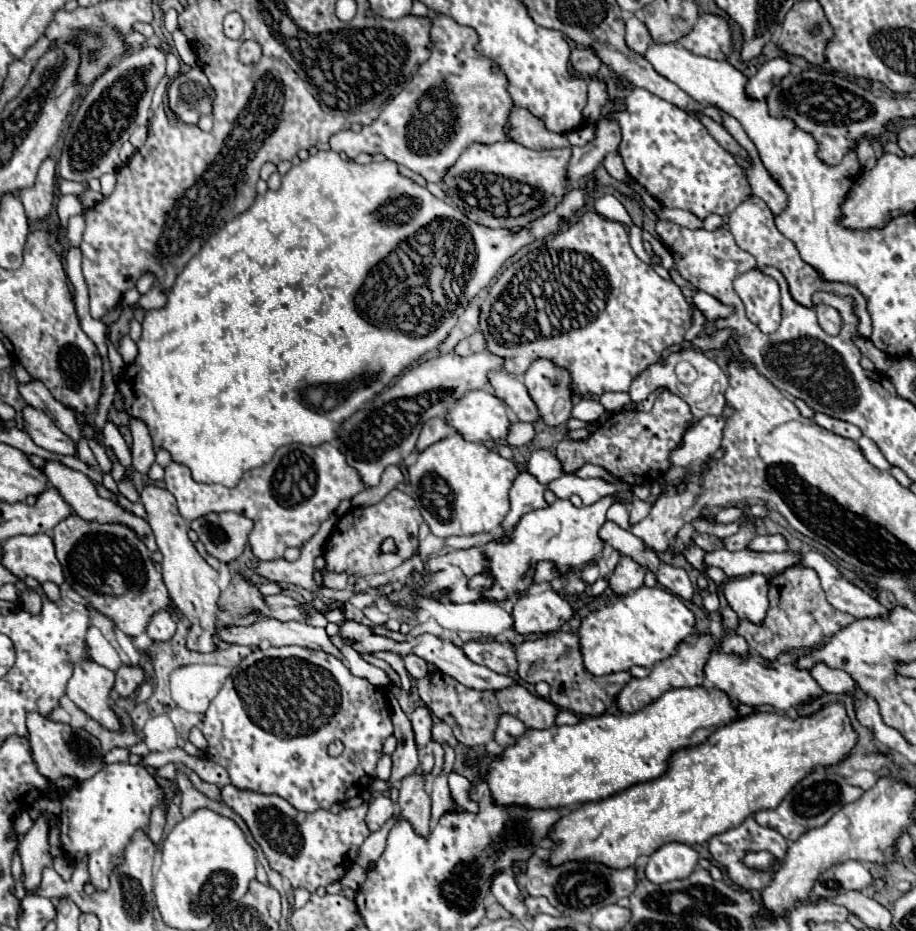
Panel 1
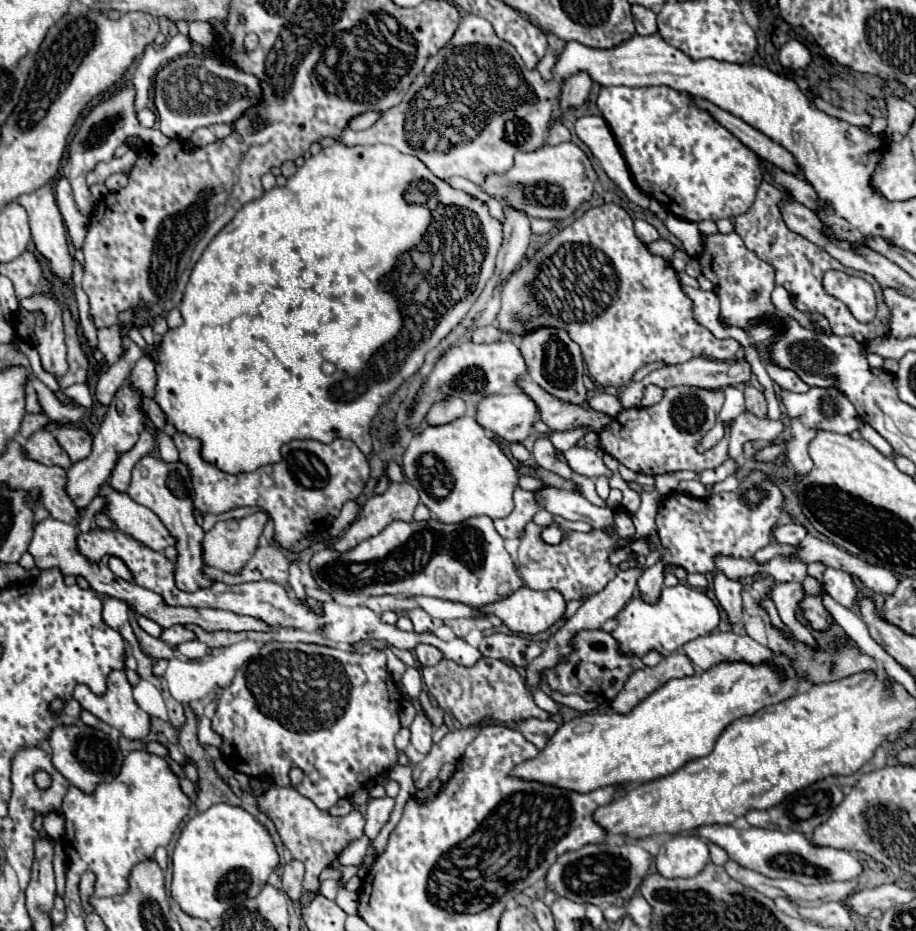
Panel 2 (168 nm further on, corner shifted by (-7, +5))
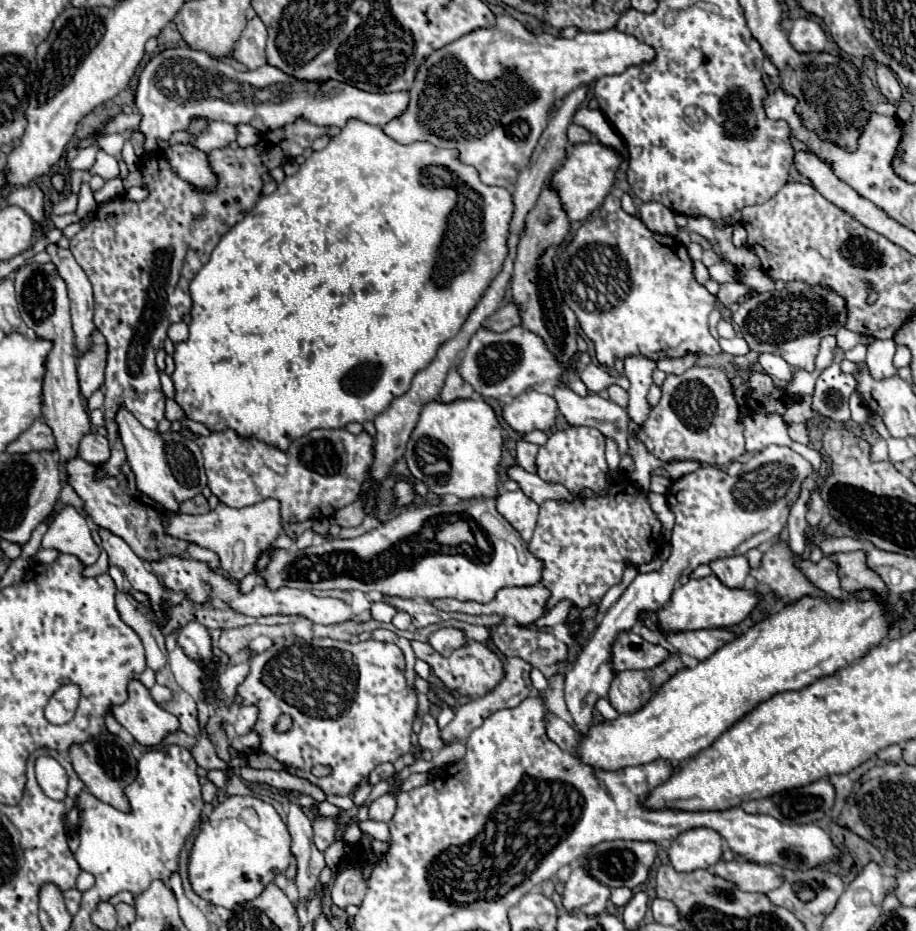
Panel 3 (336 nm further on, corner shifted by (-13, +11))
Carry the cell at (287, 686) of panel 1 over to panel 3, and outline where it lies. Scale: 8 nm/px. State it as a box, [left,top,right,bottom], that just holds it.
[236,637,416,795]

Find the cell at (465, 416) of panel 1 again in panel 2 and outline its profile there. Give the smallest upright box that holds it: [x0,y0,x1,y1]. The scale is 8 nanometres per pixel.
[476,391,538,443]

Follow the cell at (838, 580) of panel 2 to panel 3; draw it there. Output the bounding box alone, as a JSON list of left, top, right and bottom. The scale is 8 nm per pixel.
[796,557,844,599]

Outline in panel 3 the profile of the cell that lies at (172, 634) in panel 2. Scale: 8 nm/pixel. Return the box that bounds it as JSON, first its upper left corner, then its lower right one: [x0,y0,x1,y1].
[178,621,212,667]

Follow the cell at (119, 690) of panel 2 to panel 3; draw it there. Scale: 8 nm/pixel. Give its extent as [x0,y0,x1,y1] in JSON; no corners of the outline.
[110,679,180,747]

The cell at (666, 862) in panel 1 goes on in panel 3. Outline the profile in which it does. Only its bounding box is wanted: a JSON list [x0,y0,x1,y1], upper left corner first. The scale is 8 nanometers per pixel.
[668,827,722,871]

